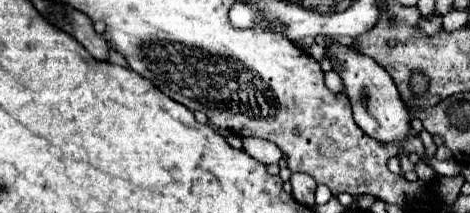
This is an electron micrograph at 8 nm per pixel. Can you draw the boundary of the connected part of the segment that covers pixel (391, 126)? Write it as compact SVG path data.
M328 46L326 54L332 56L338 64L342 64L342 80L344 80L344 88L346 88L346 96L352 104L352 112L354 112L354 120L356 124L374 140L382 142L382 144L394 144L400 146L402 140L406 140L410 136L410 120L412 114L408 110L408 106L402 102L392 76L380 66L376 64L372 58L354 52L348 46Z

